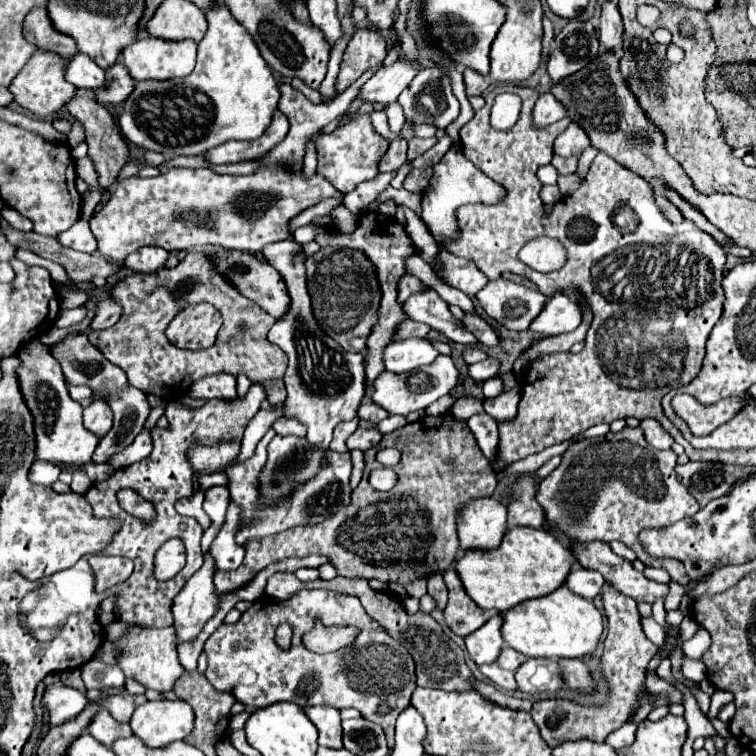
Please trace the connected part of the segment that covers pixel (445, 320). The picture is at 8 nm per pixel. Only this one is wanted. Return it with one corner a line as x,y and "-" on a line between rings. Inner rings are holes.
433,289
411,295
405,303
405,313
409,315
409,319
425,323
431,329
441,331
455,343
461,343
465,347
471,347
478,343
476,337
453,317
449,305

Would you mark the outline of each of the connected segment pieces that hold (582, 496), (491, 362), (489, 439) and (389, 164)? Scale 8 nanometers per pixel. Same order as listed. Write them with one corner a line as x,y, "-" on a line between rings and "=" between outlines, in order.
625,427
619,433
609,433
605,439
599,437
593,441
587,441
587,445
585,445
585,439
573,443
563,453
561,465
541,481
537,501
543,505
547,519
557,525
555,535
561,541
567,541
567,537
579,539
583,543
593,541
593,539
609,543
609,541
617,539
617,541
625,543
629,549
633,549
637,559
641,563
645,563
647,567
665,569
671,575
671,581
687,585
689,577
685,573
685,567
679,561
675,561
675,559
649,559
649,555
641,549
641,545
637,541
637,535
641,529
667,527
667,525
675,523
677,519
685,519
685,517
695,515
701,509
697,499
693,499
693,495
677,479
675,465
677,465
677,455
671,449
665,449
665,451
655,449
645,441
641,427
635,427
635,429
=
485,359
481,363
473,363
469,365
467,375
475,381
487,381
489,377
495,377
495,373
499,371
499,361
497,359
=
475,413
467,419
469,429
473,431
481,451
485,453
485,457
493,463
493,467
497,467
495,463
495,449
499,445
499,435
497,435
497,421
487,415
487,413
=
394,139
390,141
389,149
379,163
379,172
398,170
407,161
407,141

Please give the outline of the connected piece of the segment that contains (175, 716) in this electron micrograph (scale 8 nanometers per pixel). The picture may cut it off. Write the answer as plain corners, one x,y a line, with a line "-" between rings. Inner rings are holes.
147,701
131,717
133,733
153,749
185,739
193,727
195,715
185,701

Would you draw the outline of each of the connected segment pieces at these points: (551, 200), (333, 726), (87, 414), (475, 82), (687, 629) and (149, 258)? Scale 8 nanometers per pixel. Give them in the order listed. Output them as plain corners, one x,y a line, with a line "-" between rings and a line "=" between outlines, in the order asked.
544,185
540,191
540,197
544,204
555,204
561,200
561,194
557,185
=
317,705
317,707
303,707
309,721
319,731
319,745
341,749
341,717
339,709
333,709
329,705
=
93,399
89,407
85,407
83,411
83,423
89,431
93,431
97,437
103,437
111,425
113,425
113,413
109,409
109,405
105,403
105,399
=
465,69
463,77
465,77
465,85
467,85
467,95
481,95
489,87
487,77
481,77
481,73
477,73
473,69
=
685,617
683,621
681,621
681,635
679,635
679,639
681,641
687,641
687,639
691,639
695,633
697,633
697,629
699,629
699,625
697,625
697,621
693,621
693,619
689,619
689,617
=
143,247
141,251
131,253
123,261
123,265
137,271
137,273
155,273
157,269
163,267
167,257
169,257
169,253
161,251
161,247

